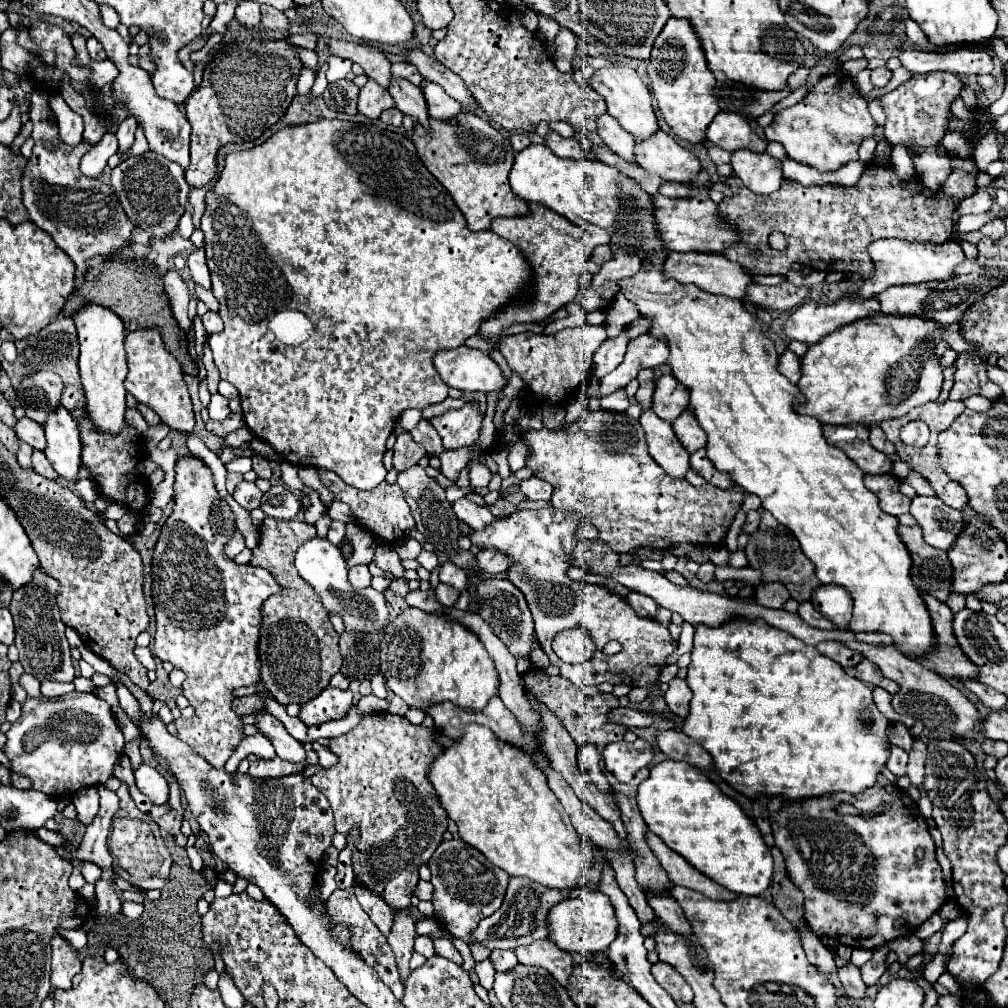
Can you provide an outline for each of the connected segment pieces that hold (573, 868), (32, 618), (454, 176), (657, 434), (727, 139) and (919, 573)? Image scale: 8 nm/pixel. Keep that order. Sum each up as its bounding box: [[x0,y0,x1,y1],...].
[[428,725,590,889],[10,569,74,681],[410,111,530,231],[640,409,690,477],[706,113,768,153],[898,525,952,601]]

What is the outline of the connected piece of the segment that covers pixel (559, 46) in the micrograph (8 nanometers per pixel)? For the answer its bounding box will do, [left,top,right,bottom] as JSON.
[552,29,578,73]

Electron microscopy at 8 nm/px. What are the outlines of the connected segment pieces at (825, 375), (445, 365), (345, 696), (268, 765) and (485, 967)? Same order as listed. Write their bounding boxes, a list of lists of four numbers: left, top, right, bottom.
[[796,313,952,425],[432,345,506,393],[300,687,352,725],[248,757,306,779],[474,959,494,991]]

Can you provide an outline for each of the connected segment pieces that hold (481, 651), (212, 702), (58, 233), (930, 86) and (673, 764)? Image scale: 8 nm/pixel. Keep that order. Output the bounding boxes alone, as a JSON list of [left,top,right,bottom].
[[380,607,500,709],[152,457,280,769],[22,91,134,277],[880,73,962,145],[638,759,772,895]]

